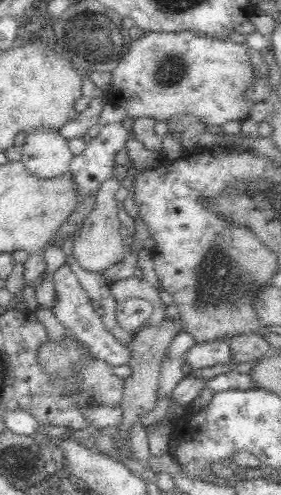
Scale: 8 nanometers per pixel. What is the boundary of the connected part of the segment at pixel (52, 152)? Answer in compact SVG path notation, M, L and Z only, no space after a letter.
M33 129L26 134L21 161L28 174L36 178L54 178L69 172L74 155L68 140L58 135L58 130Z

